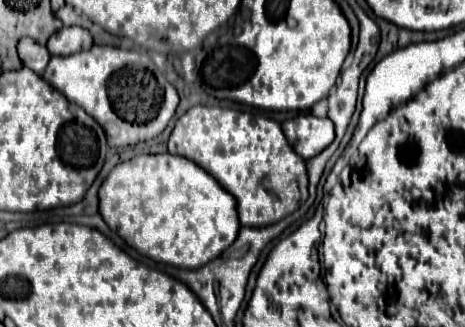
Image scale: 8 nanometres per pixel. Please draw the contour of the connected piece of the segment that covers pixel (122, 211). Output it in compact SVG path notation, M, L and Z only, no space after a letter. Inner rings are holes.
M140 154L118 164L98 190L100 216L140 254L178 268L200 268L218 258L240 230L236 200L192 160L174 154Z

